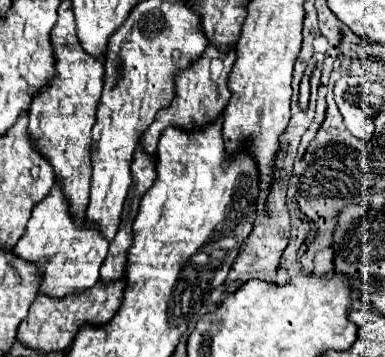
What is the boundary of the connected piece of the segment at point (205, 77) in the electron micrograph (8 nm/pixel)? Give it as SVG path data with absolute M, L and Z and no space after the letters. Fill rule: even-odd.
M208 44L198 60L194 60L188 68L182 68L182 70L178 70L174 74L174 98L172 98L170 106L162 108L156 114L154 122L150 124L150 128L144 132L142 142L146 146L146 152L154 152L154 148L158 146L158 136L160 136L160 132L162 132L162 128L166 124L174 124L174 120L202 120L202 116L210 116L210 120L214 120L214 116L218 116L218 112L224 110L224 106L230 100L228 72L230 72L234 60L236 60L236 50L234 48L222 52L214 44ZM214 58L220 58L224 62L224 70L220 70L216 80L212 78L212 68L210 68Z

